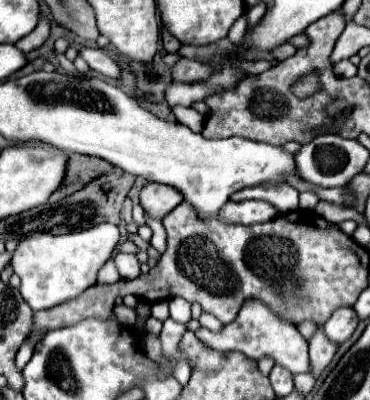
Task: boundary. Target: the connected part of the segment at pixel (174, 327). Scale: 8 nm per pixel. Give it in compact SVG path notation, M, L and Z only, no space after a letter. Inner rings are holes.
M166 319L166 321L164 321L164 327L162 327L162 331L160 331L164 355L186 359L186 357L178 351L178 343L180 343L184 331L186 331L186 325L182 325L182 323L174 321L174 319Z

